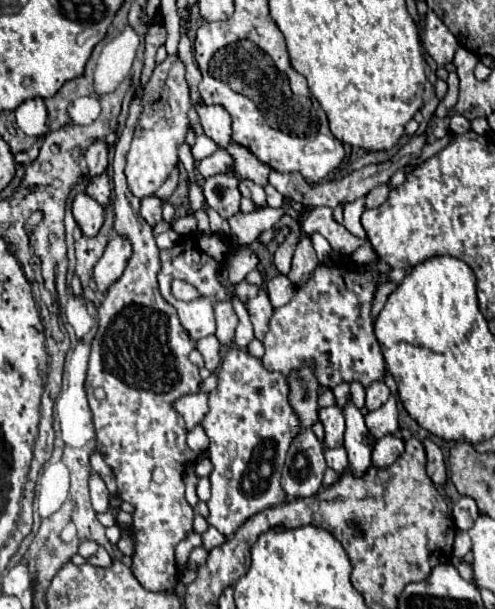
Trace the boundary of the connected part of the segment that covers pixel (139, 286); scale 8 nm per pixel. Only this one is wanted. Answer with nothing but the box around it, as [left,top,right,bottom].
[86,21,202,591]

